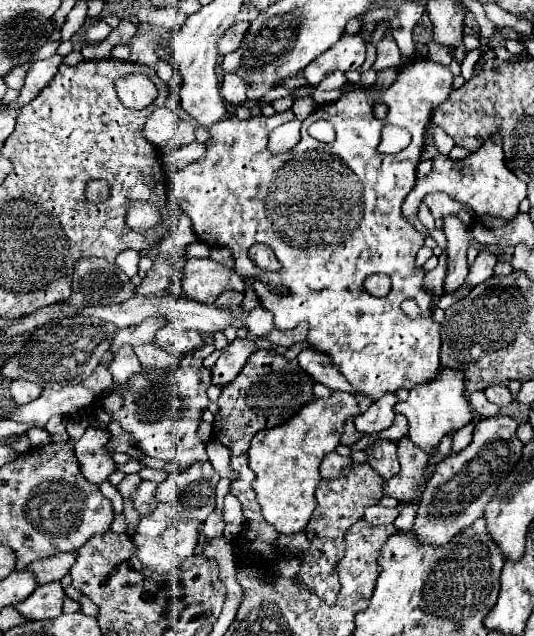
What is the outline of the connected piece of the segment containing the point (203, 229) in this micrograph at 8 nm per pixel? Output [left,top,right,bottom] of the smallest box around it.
[176,57,454,401]

